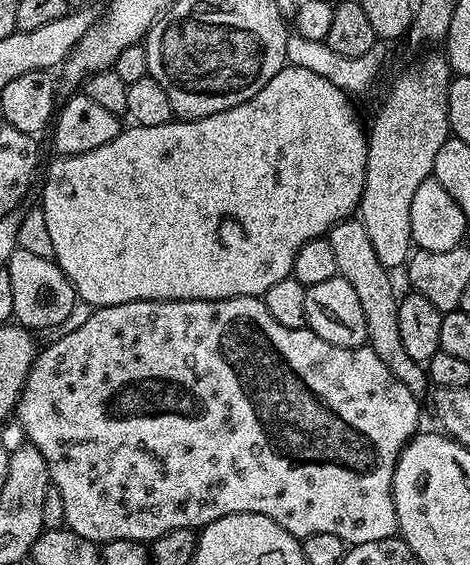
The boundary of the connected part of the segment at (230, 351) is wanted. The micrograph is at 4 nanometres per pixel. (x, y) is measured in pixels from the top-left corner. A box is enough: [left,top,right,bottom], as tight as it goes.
[17,296,420,547]

